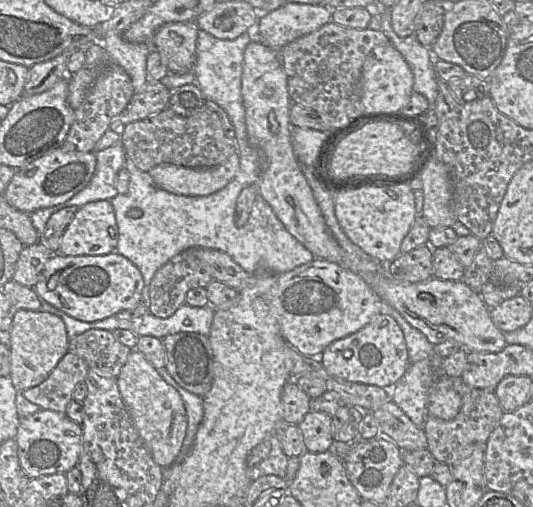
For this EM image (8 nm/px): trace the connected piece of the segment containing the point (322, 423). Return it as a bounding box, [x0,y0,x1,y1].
[298,411,334,452]

